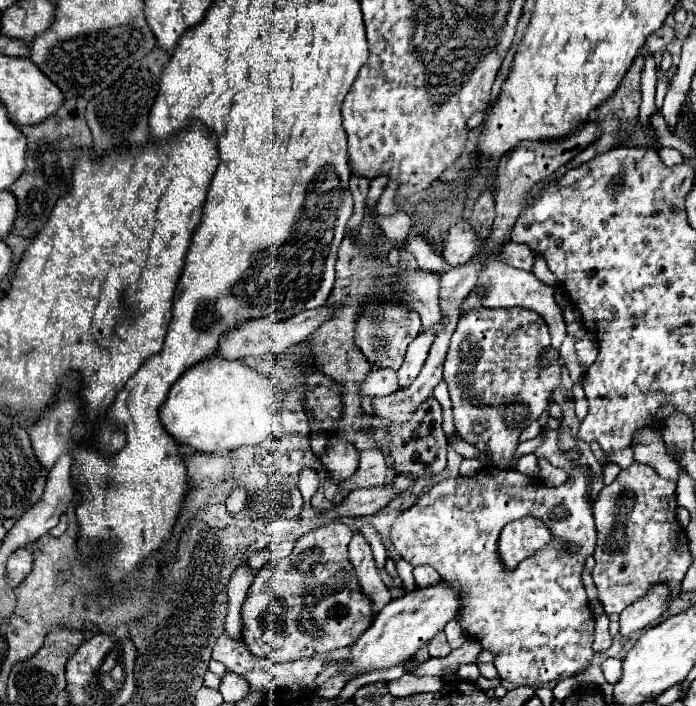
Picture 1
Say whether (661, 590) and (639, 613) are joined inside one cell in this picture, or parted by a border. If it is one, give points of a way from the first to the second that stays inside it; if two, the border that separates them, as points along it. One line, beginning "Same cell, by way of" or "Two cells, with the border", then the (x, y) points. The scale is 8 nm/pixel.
Same cell, by way of (642, 617)

